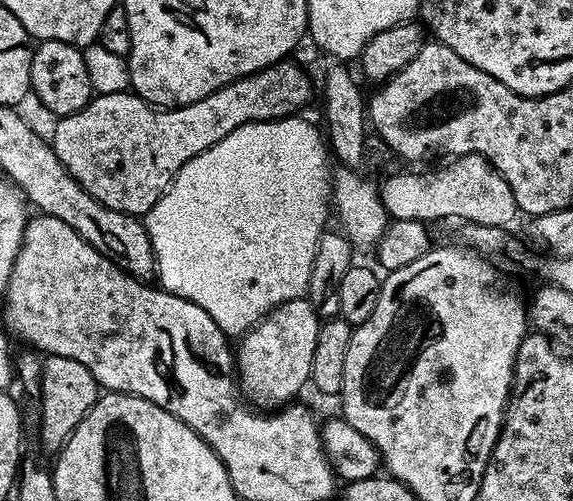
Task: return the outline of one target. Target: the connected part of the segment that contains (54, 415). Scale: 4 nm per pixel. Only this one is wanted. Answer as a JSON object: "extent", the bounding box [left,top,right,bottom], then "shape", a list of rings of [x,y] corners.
{"extent":[39,357,99,451],"shape":[[[66,357],[44,358],[41,367],[41,393],[39,396],[40,426],[39,436],[47,448],[59,451],[66,439],[79,427],[79,423],[91,411],[99,396],[97,380],[83,367],[83,363],[75,363],[75,359]]]}

